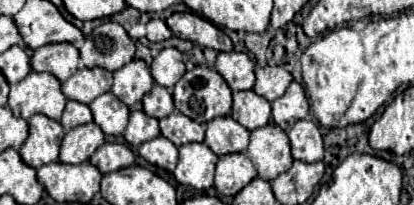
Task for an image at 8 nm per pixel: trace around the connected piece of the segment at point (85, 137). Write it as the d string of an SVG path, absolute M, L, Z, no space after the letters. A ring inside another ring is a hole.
M96 123L78 125L64 133L62 145L60 145L60 157L58 161L66 163L82 163L88 161L90 155L104 143L104 133Z

